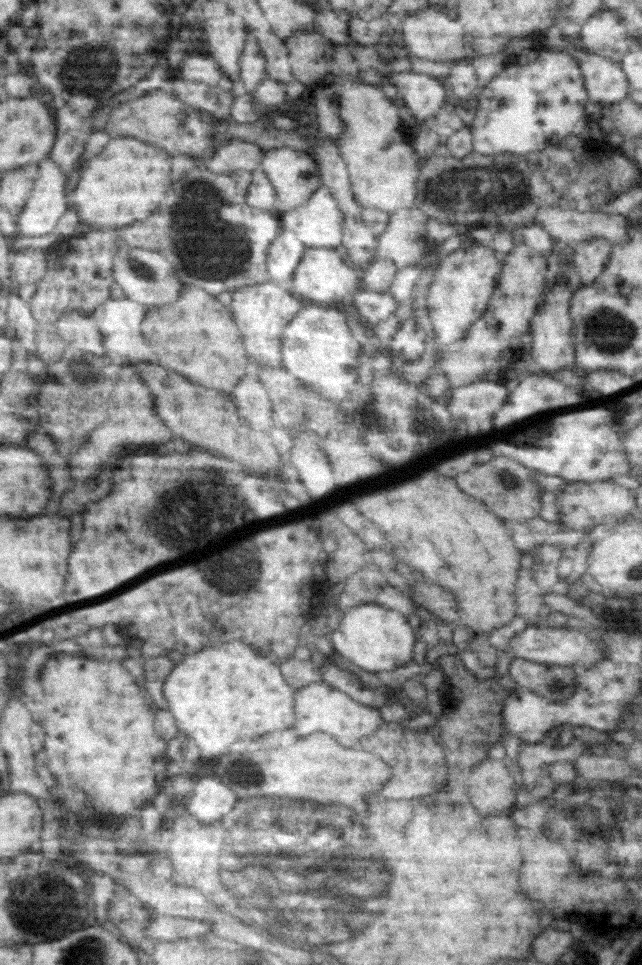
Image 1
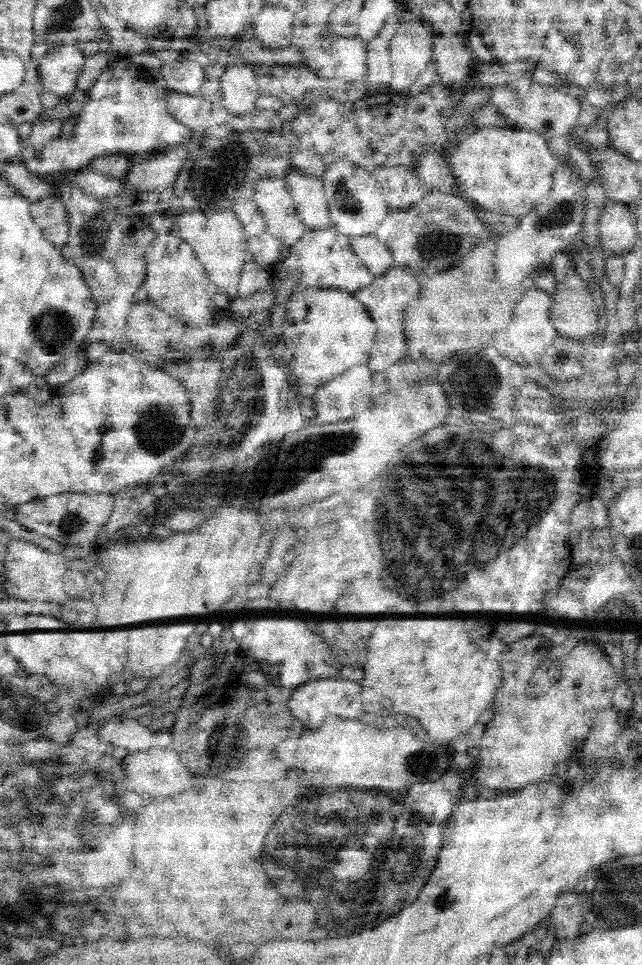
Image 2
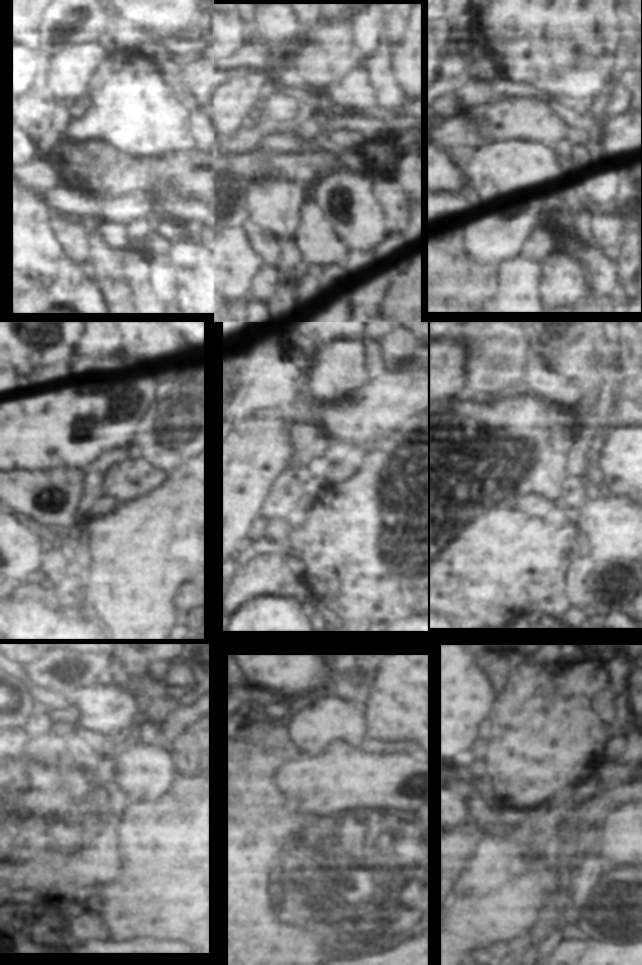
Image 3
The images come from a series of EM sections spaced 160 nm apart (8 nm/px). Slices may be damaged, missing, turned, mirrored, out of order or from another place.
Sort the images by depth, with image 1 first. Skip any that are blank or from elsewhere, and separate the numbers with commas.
1, 3, 2

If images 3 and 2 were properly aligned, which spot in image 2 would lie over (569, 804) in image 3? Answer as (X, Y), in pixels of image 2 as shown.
(558, 791)

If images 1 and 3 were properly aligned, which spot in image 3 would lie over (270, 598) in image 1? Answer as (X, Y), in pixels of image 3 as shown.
(367, 594)

